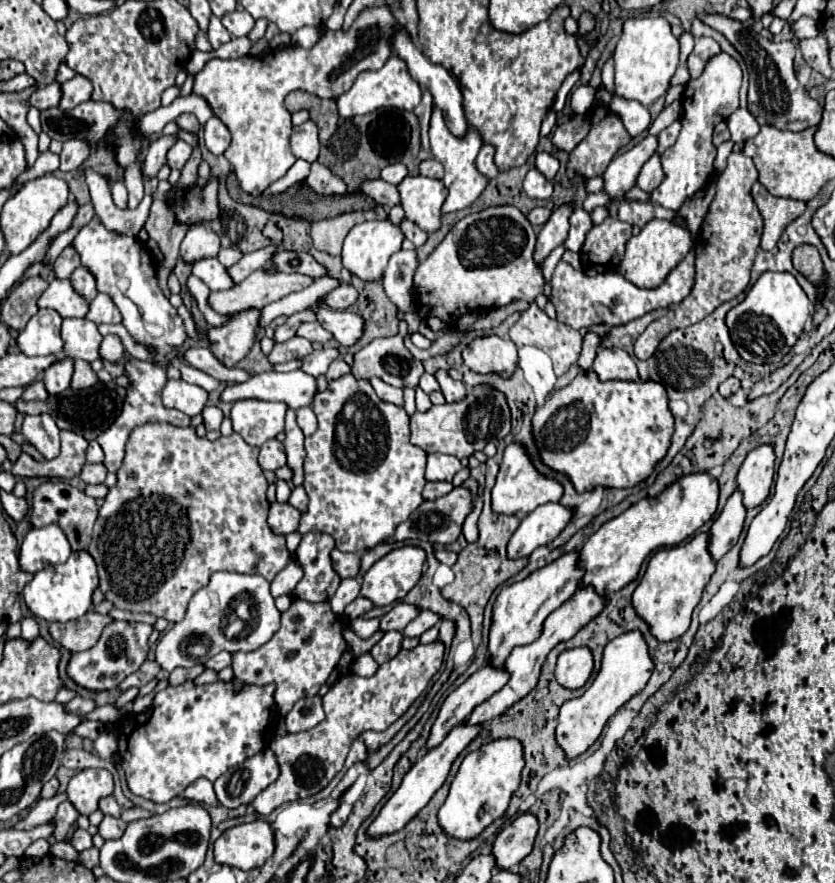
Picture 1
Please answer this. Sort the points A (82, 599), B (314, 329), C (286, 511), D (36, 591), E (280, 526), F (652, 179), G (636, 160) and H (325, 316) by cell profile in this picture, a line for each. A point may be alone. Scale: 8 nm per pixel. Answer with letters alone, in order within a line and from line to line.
A D
B
C E
F
G
H

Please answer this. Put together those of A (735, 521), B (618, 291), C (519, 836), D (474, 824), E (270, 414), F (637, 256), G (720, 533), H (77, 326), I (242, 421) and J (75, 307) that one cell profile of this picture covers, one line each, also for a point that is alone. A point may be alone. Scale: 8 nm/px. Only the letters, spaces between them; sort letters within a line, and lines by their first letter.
A G
B
C
D
E I
F
H
J

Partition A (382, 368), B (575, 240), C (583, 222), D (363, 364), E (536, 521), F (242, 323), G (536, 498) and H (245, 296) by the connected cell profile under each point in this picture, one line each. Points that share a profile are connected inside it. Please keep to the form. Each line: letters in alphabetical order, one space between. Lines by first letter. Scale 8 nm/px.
A D
B C
E
F
G
H

